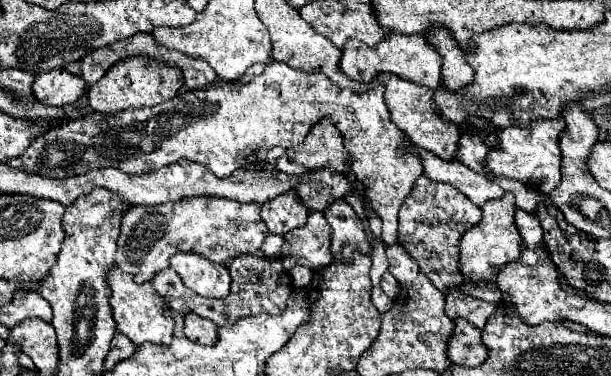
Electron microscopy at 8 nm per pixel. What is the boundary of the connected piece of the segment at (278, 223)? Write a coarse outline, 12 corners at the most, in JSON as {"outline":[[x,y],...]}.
{"outline":[[297,190],[261,204],[271,234],[287,234],[307,222],[309,208]]}

